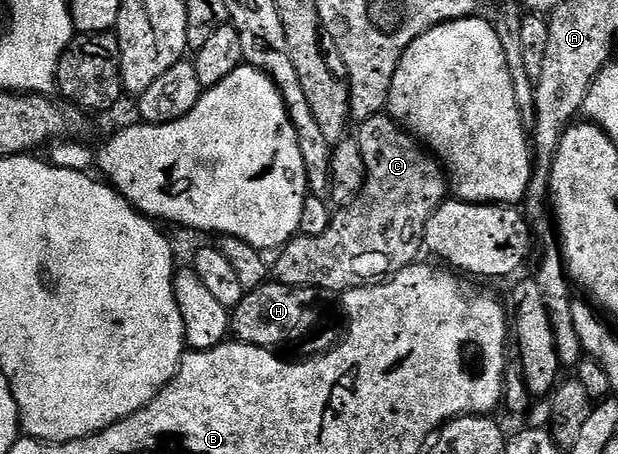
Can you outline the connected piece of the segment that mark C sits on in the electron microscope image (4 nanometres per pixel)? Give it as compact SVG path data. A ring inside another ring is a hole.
M379 114L363 120L357 125L357 128L358 133L356 133L356 139L360 146L360 154L364 154L364 166L366 167L366 181L362 183L362 191L349 204L339 207L331 215L330 225L324 234L320 234L319 236L303 236L299 234L287 242L285 248L277 253L278 261L273 261L272 264L272 276L277 283L287 284L293 288L317 288L319 290L325 290L327 288L330 292L341 294L347 288L365 288L368 284L376 284L395 276L397 272L404 270L409 264L415 263L421 257L418 255L424 252L428 222L432 218L432 214L442 205L448 196L448 177L441 163L415 137L411 136L403 125L399 124L397 120L391 118L389 115Z

